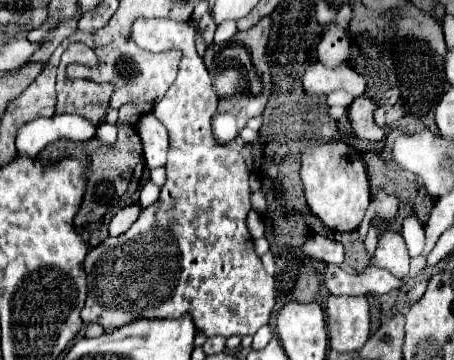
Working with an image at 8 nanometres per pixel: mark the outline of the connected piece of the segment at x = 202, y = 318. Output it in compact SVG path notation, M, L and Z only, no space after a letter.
M141 18L133 24L133 40L145 50L159 52L164 48L181 48L183 62L177 84L155 106L153 114L169 132L167 152L167 182L155 204L141 210L133 226L117 236L103 240L85 256L87 272L87 302L81 312L83 322L97 322L101 326L119 328L139 318L179 318L191 314L197 330L207 336L247 336L255 334L259 326L269 324L276 302L274 278L268 278L263 264L255 253L253 239L247 230L247 212L251 210L249 170L243 156L219 144L211 134L211 116L217 110L217 100L211 96L207 84L207 68L195 50L195 28L191 22L171 18Z

